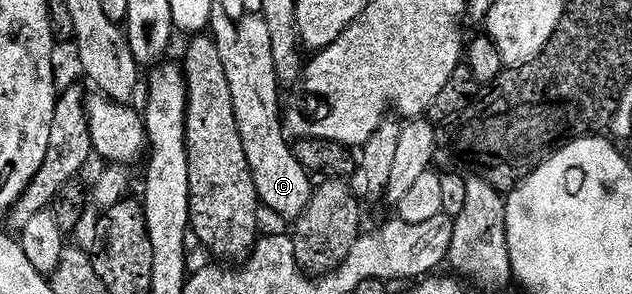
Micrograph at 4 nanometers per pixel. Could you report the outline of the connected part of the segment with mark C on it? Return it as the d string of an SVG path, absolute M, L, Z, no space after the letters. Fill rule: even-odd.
M269 116L261 130L253 128L253 134L249 132L249 138L245 134L239 135L260 203L266 209L268 207L271 211L290 218L290 221L297 221L310 202L314 185L309 180L310 173L295 158L290 141L287 142L284 137L287 137L287 134L282 117Z

